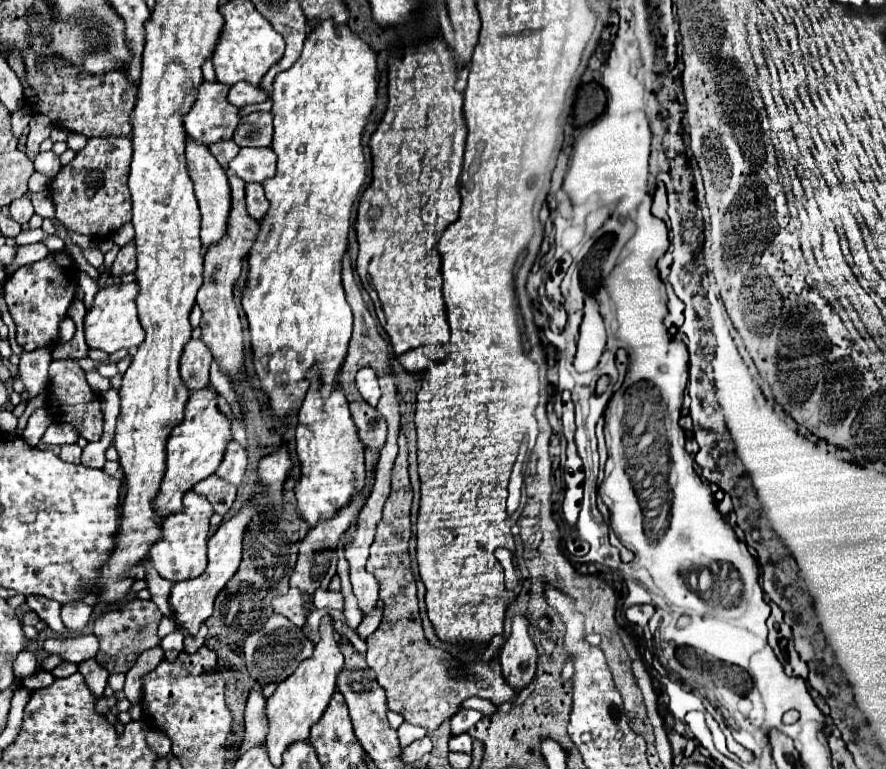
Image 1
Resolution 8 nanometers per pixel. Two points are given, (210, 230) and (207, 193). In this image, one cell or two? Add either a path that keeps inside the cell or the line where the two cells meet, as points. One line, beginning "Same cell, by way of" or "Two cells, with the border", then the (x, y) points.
Same cell, by way of (218, 212)

